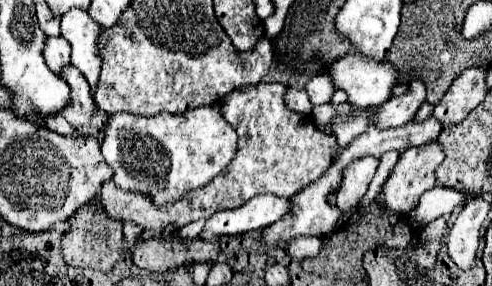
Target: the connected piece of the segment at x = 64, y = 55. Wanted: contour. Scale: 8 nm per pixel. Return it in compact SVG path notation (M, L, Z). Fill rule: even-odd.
M47 37L45 61L55 73L61 73L65 69L65 65L71 65L69 43L65 43L63 37Z

